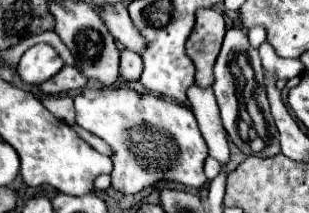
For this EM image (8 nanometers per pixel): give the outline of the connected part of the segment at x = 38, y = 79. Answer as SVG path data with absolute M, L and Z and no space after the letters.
M38 43L20 57L16 73L24 83L40 85L48 81L52 75L56 75L62 67L64 67L64 61L58 57L54 47L46 43Z

